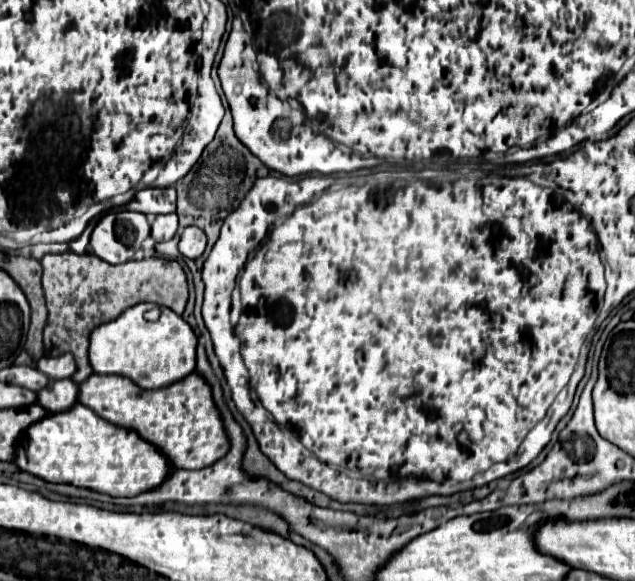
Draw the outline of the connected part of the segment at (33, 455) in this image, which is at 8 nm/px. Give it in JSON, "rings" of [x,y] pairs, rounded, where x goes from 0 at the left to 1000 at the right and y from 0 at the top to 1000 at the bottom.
{"rings":[[[120,694],[113,704],[98,707],[98,711],[76,711],[66,725],[54,728],[50,738],[44,738],[28,762],[25,800],[35,811],[66,821],[72,828],[139,838],[139,842],[148,842],[154,849],[167,849],[176,855],[214,855],[220,849],[239,845],[252,838],[252,831],[258,831],[274,811],[274,804],[268,800],[268,790],[249,769],[224,756],[208,738],[195,738],[195,735],[164,725],[161,718],[154,718],[145,704],[139,704],[129,694]]]}

